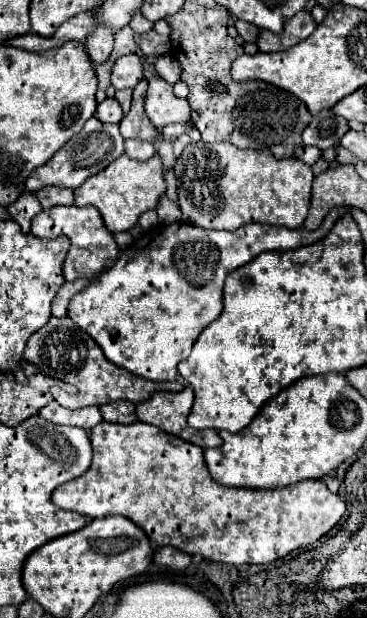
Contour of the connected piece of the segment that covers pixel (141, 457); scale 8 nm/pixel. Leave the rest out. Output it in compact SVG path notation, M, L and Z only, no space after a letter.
M136 421L136 423L130 423L130 425L120 425L120 423L98 423L96 427L90 429L90 441L92 441L92 447L94 447L94 459L92 459L92 465L90 469L78 477L78 479L72 479L68 483L62 483L54 493L52 493L52 503L58 505L60 509L64 511L76 511L80 515L88 515L88 517L104 517L104 515L124 515L128 517L130 521L134 521L138 527L142 527L150 541L158 547L162 545L170 545L170 547L176 547L176 549L184 549L184 553L200 553L202 557L210 559L210 561L218 561L218 563L228 563L228 565L266 565L266 563L274 563L276 559L282 559L286 557L290 551L298 549L298 547L304 547L304 545L312 545L316 543L322 535L326 535L330 529L334 529L338 525L338 521L344 517L346 513L346 503L340 495L336 493L330 493L328 487L322 483L322 481L302 481L302 483L296 483L296 485L288 485L288 487L276 487L276 489L238 489L238 487L224 487L220 483L216 483L208 469L206 469L206 461L204 461L204 449L198 447L198 445L192 445L180 437L172 437L168 433L164 433L162 429L158 427L152 427L148 423L142 423L142 421Z

